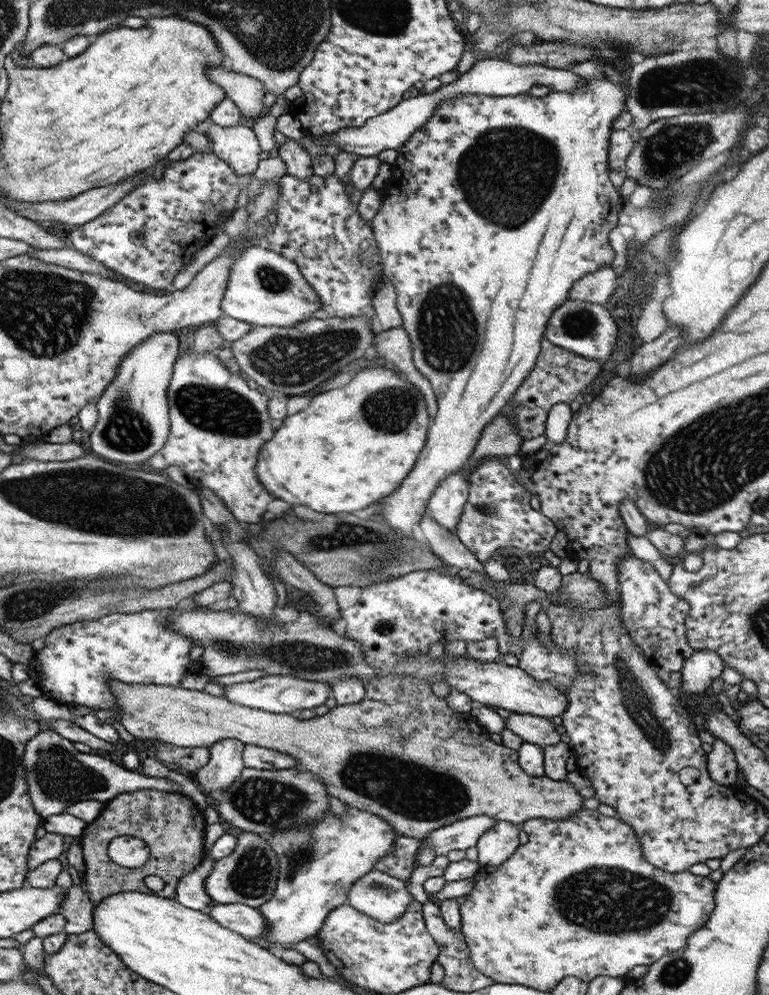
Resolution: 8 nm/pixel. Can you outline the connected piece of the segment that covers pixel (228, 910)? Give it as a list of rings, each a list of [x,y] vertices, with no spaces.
[[[242,903],[212,904],[207,913],[221,923],[221,926],[247,939],[263,938],[268,931],[268,924],[262,912]]]

